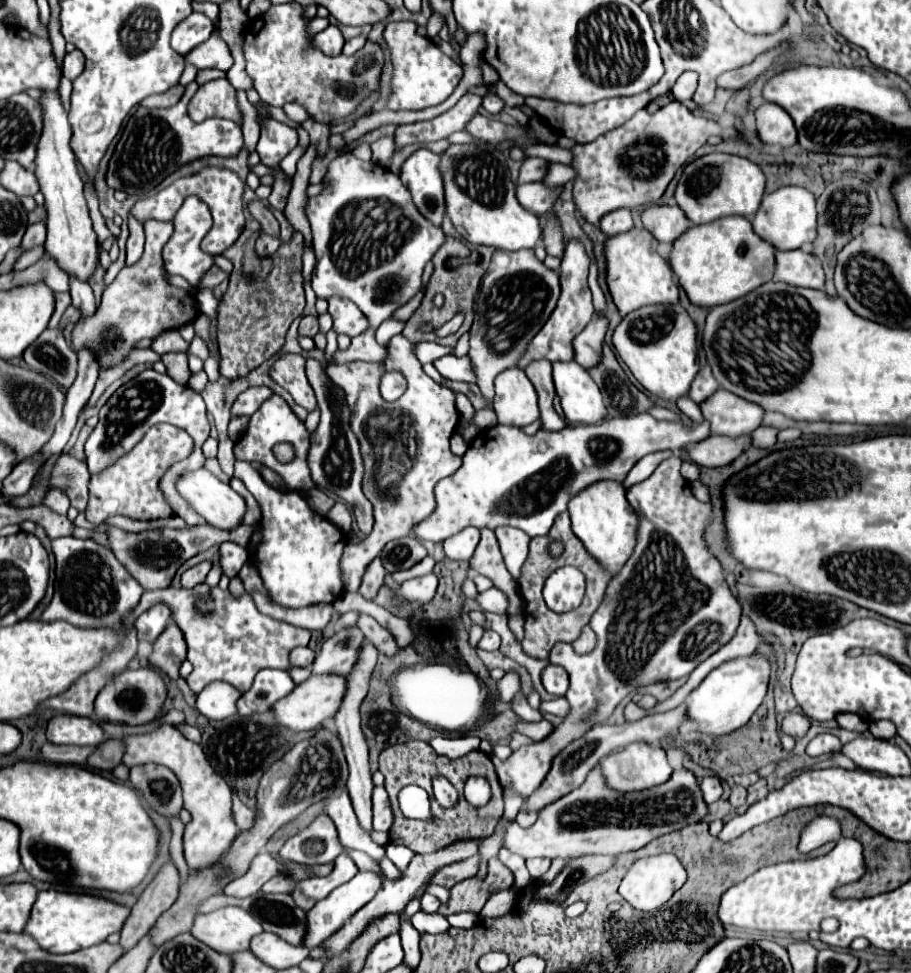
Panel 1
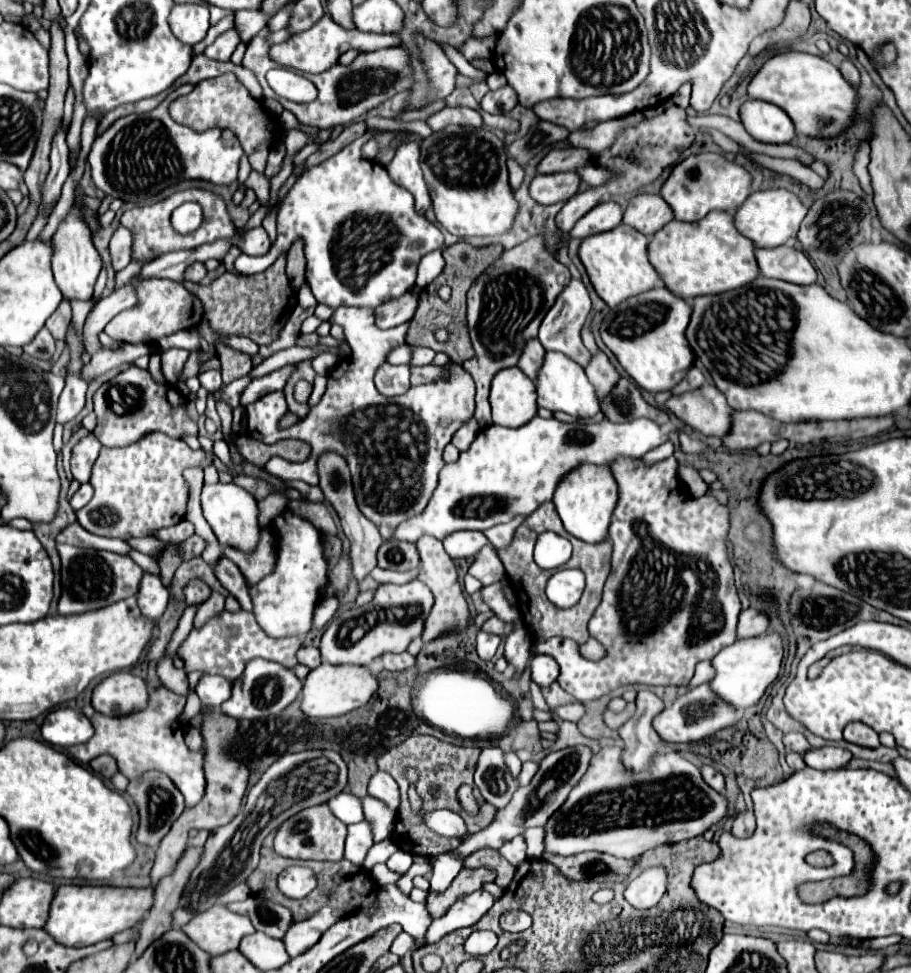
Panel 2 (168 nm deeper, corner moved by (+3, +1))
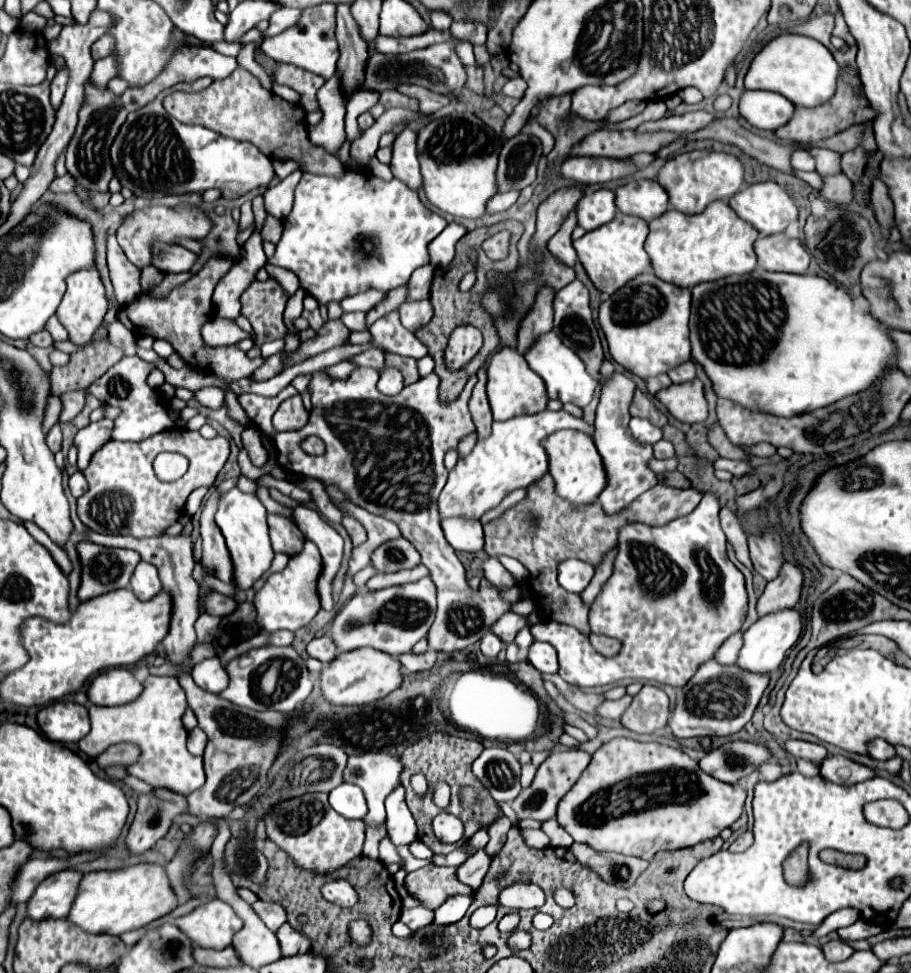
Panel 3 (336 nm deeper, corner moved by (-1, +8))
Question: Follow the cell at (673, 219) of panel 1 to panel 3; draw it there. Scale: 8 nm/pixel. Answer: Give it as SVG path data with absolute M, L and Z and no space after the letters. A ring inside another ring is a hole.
M630 181L616 189L616 207L626 215L652 221L668 211L668 195L656 181Z

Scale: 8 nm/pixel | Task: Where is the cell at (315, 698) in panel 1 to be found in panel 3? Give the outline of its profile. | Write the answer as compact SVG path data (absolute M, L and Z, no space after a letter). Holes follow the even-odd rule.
M372 647L340 653L332 663L322 669L322 693L334 705L366 705L392 693L402 683L400 661L388 653Z

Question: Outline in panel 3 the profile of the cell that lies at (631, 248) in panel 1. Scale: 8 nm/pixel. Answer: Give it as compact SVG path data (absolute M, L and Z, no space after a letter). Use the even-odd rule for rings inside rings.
M618 211L616 219L612 219L612 223L606 223L604 227L598 227L596 231L590 231L584 237L574 241L578 259L584 265L590 281L594 283L594 287L598 291L612 295L614 291L618 291L624 283L628 283L636 275L640 275L644 271L652 271L650 257L644 251L646 235L648 235L648 223L644 219L636 219L632 215L624 215Z

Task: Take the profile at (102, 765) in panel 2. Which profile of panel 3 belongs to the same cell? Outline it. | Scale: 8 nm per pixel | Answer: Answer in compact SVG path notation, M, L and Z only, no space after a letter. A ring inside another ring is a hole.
M118 743L108 747L102 755L96 757L100 767L110 767L110 765L132 765L140 757L140 747L132 743Z

